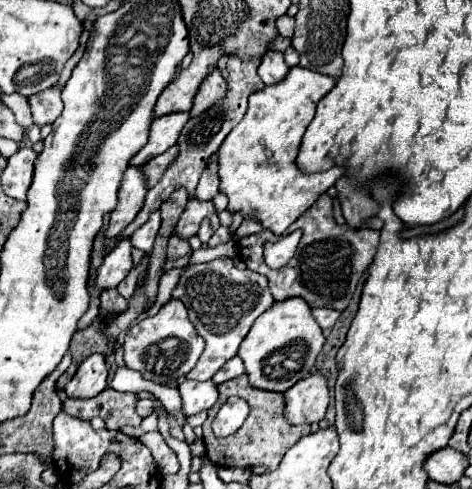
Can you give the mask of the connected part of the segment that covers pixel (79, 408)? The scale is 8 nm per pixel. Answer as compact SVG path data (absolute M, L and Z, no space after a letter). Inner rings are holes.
M108 386L94 398L66 398L62 410L80 420L100 416L108 430L120 430L122 426L140 426L142 418L136 414L138 400L140 396L134 392L118 392Z

